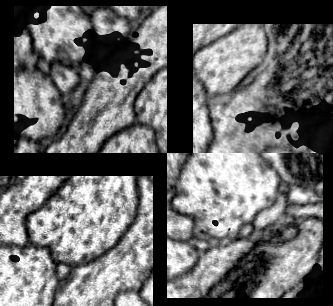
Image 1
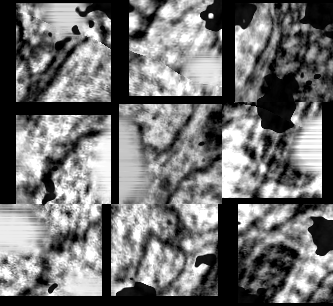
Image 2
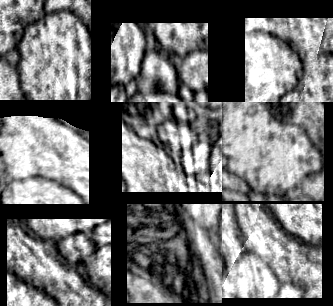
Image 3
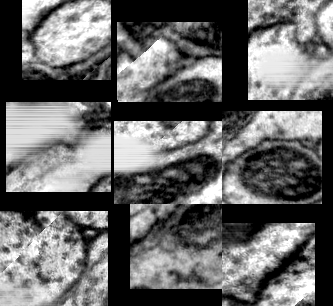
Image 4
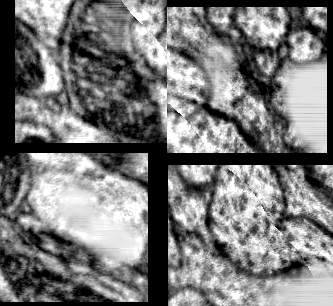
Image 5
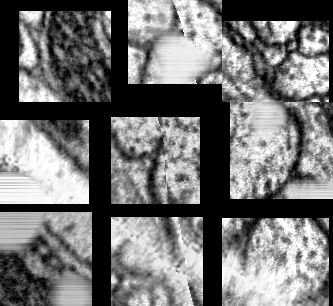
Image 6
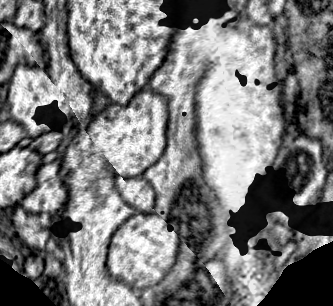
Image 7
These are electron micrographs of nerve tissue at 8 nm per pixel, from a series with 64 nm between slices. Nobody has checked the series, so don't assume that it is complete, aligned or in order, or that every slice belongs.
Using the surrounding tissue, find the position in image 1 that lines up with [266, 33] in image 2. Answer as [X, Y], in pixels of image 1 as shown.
[258, 51]

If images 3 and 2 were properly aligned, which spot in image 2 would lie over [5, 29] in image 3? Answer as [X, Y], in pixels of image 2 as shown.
[48, 216]

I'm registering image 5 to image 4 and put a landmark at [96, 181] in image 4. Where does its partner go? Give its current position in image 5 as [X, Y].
[180, 52]

